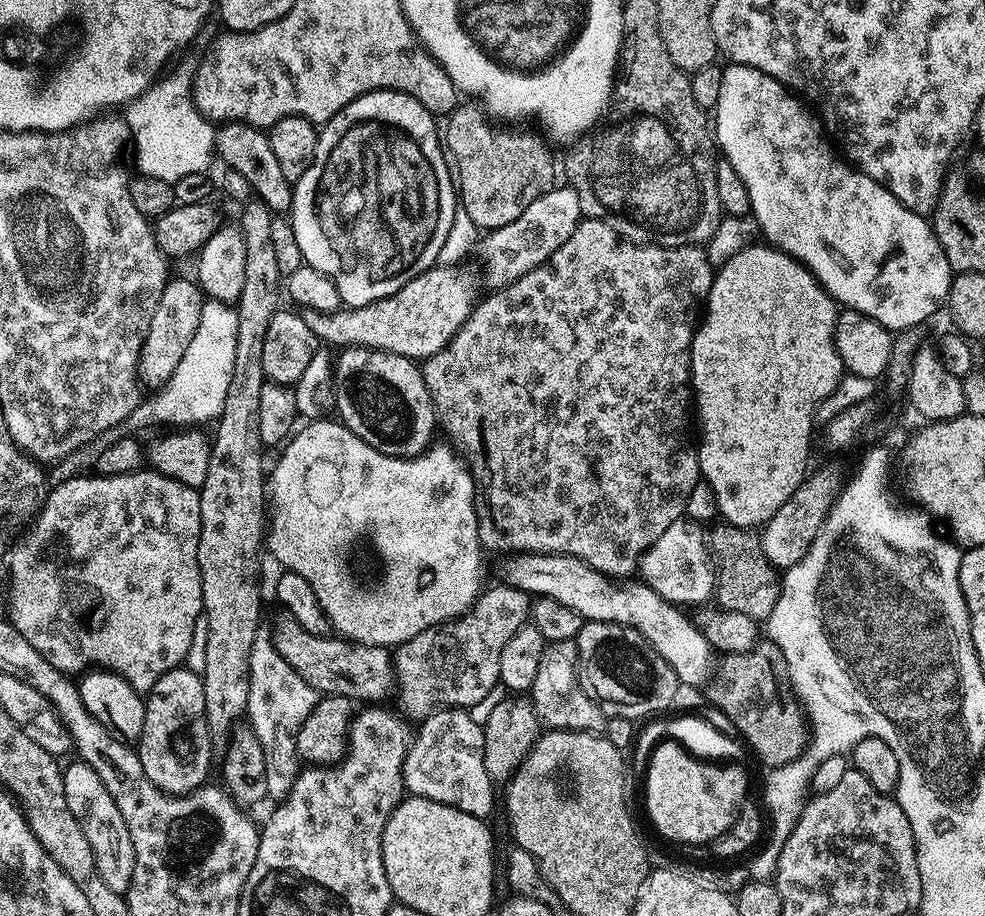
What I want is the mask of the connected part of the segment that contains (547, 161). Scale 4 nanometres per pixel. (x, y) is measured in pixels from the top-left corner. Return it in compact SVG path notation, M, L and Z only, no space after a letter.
M476 102L457 104L455 110L448 113L446 123L448 125L445 128L443 125L442 128L442 144L454 169L454 188L458 193L458 204L466 210L466 214L470 214L476 229L491 230L514 222L518 214L522 214L522 210L530 206L530 202L537 200L543 192L549 192L557 183L557 161L556 164L552 161L551 154L544 146L545 141L539 135L519 136L516 132L499 132L492 128L493 121Z

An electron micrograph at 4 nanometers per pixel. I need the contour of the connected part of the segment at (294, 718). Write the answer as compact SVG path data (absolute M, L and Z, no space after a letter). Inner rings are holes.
M257 635L250 650L250 698L246 720L254 730L258 742L262 742L262 754L266 754L266 790L268 800L286 800L292 793L296 777L302 771L302 761L296 749L298 730L310 718L318 693L278 654L267 635Z

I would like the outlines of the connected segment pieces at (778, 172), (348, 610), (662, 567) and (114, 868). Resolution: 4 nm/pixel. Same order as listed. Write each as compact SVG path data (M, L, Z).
M729 63L724 68L722 80L722 91L718 94L718 102L714 109L714 139L723 159L728 160L730 166L734 166L734 170L738 170L738 178L742 178L742 182L746 182L746 190L750 193L751 215L755 216L763 239L771 247L779 248L787 256L792 256L801 264L806 265L812 271L820 287L825 288L832 295L832 299L836 301L837 305L858 310L870 318L874 318L893 333L902 332L906 328L920 328L923 320L930 319L939 308L941 311L942 305L948 299L948 288L952 284L954 273L931 223L914 210L907 208L902 202L898 202L898 198L894 198L894 194L890 194L890 190L886 190L878 182L874 182L874 178L861 172L847 159L841 158L837 149L830 143L821 121L817 119L817 113L815 111L804 112L805 105L803 103L796 104L797 97L790 94L789 89L781 86L779 82L772 80L770 74L758 72L755 68L745 64Z
M332 418L314 420L303 425L283 445L284 453L276 464L276 469L270 472L270 500L276 503L276 513L271 513L270 527L266 532L266 548L272 551L272 556L281 565L281 569L297 572L310 582L320 605L331 627L341 637L357 644L378 644L381 646L395 646L414 638L427 628L435 628L437 624L446 624L449 620L464 615L476 597L482 591L480 584L480 531L476 521L476 485L472 483L472 474L467 464L447 443L437 443L429 447L427 452L418 456L402 457L387 456L374 450L366 442L362 442L343 423Z
M681 518L674 521L640 560L638 572L643 583L649 584L659 596L677 606L703 605L713 599L716 591L717 569L710 559L706 532L700 528L703 527L695 520Z
M75 763L63 769L66 806L70 806L70 814L78 818L82 826L82 834L86 834L86 842L90 842L90 850L94 850L94 862L102 882L106 882L110 890L121 894L127 893L130 882L134 878L136 859L134 842L130 842L130 830L126 830L126 818L122 818L122 810L114 806L114 798L110 798L110 790L102 786L102 778L94 774L89 764Z

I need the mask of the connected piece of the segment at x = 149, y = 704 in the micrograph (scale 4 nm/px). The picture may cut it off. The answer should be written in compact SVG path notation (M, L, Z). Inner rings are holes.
M186 666L172 668L146 693L144 702L146 722L142 726L142 734L138 741L138 755L142 762L142 770L146 770L146 778L154 782L169 796L184 796L195 788L201 787L212 768L212 747L214 741L208 733L206 722L206 694L201 673L191 672Z

